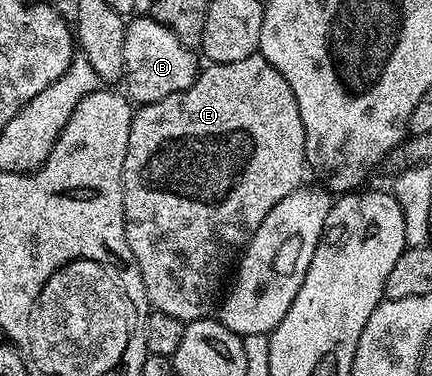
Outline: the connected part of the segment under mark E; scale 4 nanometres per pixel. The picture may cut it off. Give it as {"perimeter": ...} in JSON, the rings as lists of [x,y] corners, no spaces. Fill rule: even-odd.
{"perimeter":[[[258,52],[245,56],[245,60],[208,65],[200,69],[195,82],[187,90],[173,92],[173,96],[165,96],[165,100],[140,105],[134,111],[131,120],[129,148],[125,152],[123,219],[125,220],[125,240],[129,240],[129,248],[141,268],[148,303],[154,309],[165,312],[184,324],[208,317],[220,301],[221,291],[224,289],[223,277],[226,274],[228,277],[229,271],[236,265],[237,255],[247,245],[248,240],[255,235],[261,220],[269,216],[269,208],[273,208],[277,200],[285,200],[289,192],[298,190],[304,185],[303,170],[307,169],[305,124],[301,124],[301,108],[297,108],[297,96],[293,96],[293,88],[289,88],[285,76],[281,76],[281,72],[277,72],[277,68],[269,64],[269,60],[265,60]]]}

